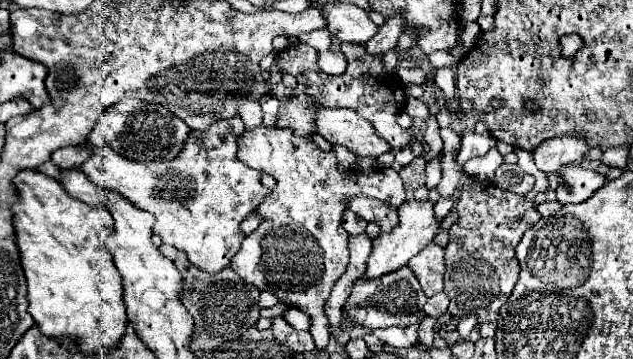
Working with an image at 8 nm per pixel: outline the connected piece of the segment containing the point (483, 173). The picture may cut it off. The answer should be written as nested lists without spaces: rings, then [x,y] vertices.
[[[493,147],[487,155],[483,155],[483,157],[479,157],[479,159],[469,159],[469,161],[463,165],[463,169],[465,169],[465,173],[469,173],[469,175],[475,177],[475,179],[487,181],[487,179],[491,179],[491,175],[495,173],[495,169],[497,169],[501,163],[503,163],[503,157],[501,157],[501,153],[497,151],[497,147]]]

